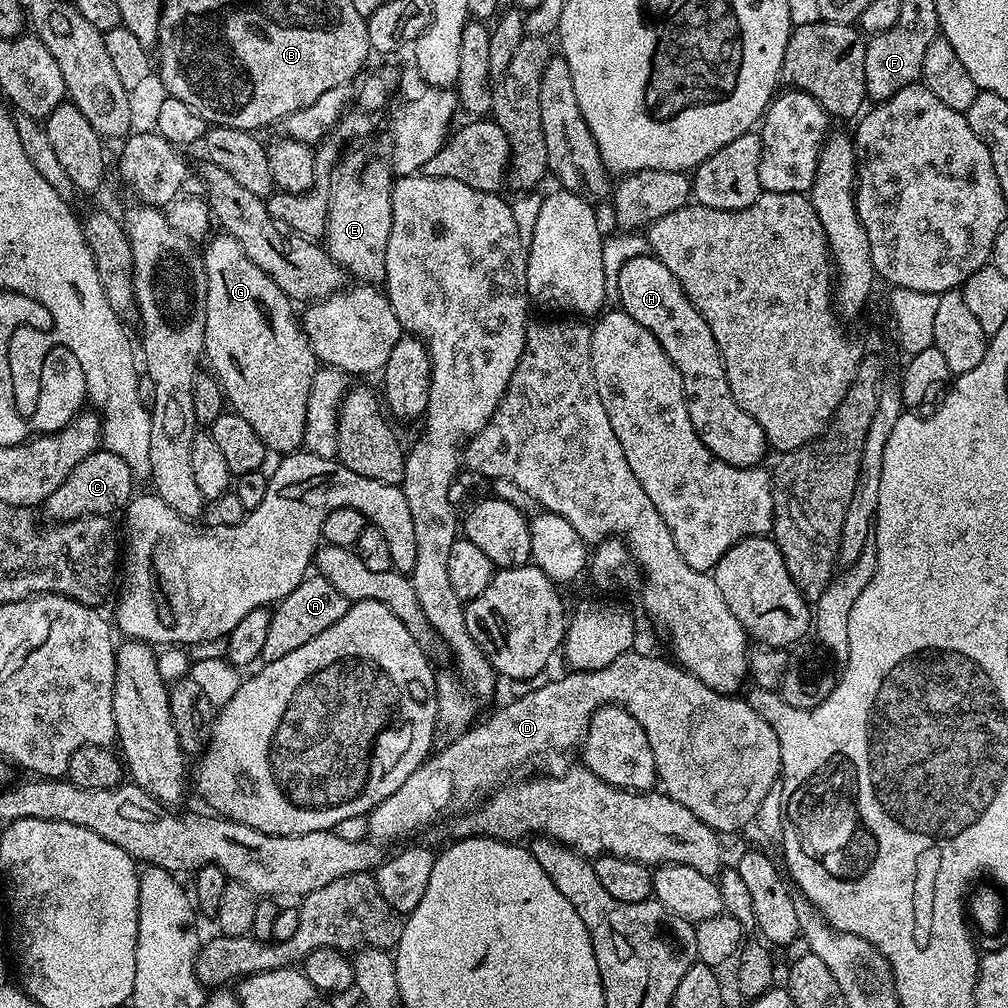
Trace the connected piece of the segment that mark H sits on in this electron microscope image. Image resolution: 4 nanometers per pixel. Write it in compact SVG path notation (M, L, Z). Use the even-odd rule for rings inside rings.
M652 254L630 258L618 276L616 294L623 312L630 314L638 326L646 326L646 330L658 338L662 350L666 350L670 362L680 371L684 392L688 396L690 422L704 445L728 464L739 468L759 465L763 461L760 459L764 456L764 444L766 448L764 427L733 402L728 391L724 357L712 333L713 325L708 324L692 305L665 261Z

